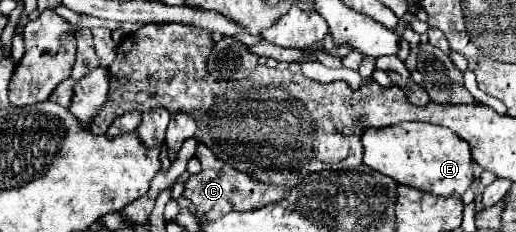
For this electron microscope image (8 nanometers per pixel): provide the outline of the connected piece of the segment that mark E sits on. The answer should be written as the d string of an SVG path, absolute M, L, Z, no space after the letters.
M399 123L379 131L363 133L365 159L363 163L381 175L393 177L399 185L433 193L439 197L463 195L473 183L473 157L463 139L453 131L429 123Z

